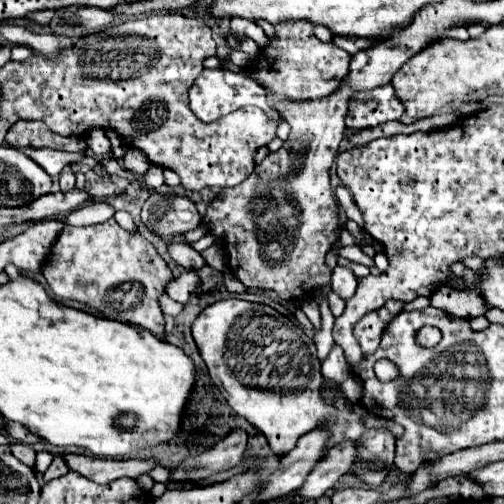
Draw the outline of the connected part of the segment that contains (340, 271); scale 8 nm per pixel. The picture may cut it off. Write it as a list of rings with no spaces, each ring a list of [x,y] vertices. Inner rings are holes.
[[[336,265],[332,269],[332,281],[330,281],[330,289],[334,293],[338,293],[342,299],[350,299],[356,291],[356,285],[358,285],[358,279],[354,277],[352,269],[348,267],[340,267]]]

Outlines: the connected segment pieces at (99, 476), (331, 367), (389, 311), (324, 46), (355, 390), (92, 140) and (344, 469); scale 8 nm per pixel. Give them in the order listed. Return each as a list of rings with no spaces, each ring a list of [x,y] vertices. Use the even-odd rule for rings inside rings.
[[[64,453],[62,459],[66,461],[70,471],[92,479],[94,483],[110,483],[120,477],[138,479],[142,473],[148,473],[156,463],[154,461],[140,461],[140,459],[102,459],[102,457],[86,457]]]
[[[332,347],[332,351],[328,353],[328,357],[322,361],[322,375],[324,379],[332,379],[336,383],[342,383],[350,373],[348,361],[344,359],[344,351],[340,351],[340,347]]]
[[[388,301],[382,309],[366,313],[356,325],[354,325],[354,337],[358,339],[362,351],[374,353],[378,349],[380,343],[380,335],[384,331],[384,327],[402,311],[402,301]]]
[[[280,23],[280,27],[274,25],[274,33],[274,37],[268,37],[270,45],[260,49],[242,71],[244,77],[254,79],[266,89],[270,103],[276,99],[318,99],[340,87],[342,79],[348,75],[350,55],[334,43],[318,41],[312,31],[312,23]]]
[[[350,375],[340,387],[342,387],[342,391],[346,393],[346,397],[352,399],[354,403],[360,399],[360,381],[358,381],[354,375]]]
[[[92,129],[90,133],[86,134],[85,141],[88,148],[94,151],[94,155],[104,155],[112,151],[111,143],[102,129]]]
[[[342,441],[340,445],[328,449],[324,459],[320,459],[320,463],[316,463],[316,467],[306,477],[304,485],[296,491],[298,503],[306,501],[306,499],[316,501],[322,495],[326,495],[338,483],[338,479],[350,471],[350,467],[356,459],[356,453],[358,451],[356,451],[354,441]]]

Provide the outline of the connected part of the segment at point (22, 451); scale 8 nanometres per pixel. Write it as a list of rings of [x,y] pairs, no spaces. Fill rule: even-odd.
[[[12,443],[12,455],[16,455],[16,459],[20,459],[24,465],[32,467],[36,451],[30,445],[24,445],[24,443]]]

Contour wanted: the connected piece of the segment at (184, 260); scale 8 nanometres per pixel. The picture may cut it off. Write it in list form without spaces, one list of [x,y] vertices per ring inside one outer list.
[[[168,243],[170,257],[184,269],[200,269],[204,267],[204,259],[200,253],[196,253],[188,243]]]

